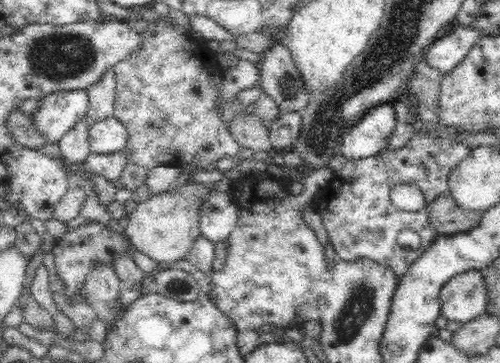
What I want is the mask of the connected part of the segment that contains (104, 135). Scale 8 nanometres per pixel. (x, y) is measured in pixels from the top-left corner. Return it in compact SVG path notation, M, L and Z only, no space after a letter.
M114 116L94 122L88 128L89 147L97 154L122 152L128 143L127 129Z

